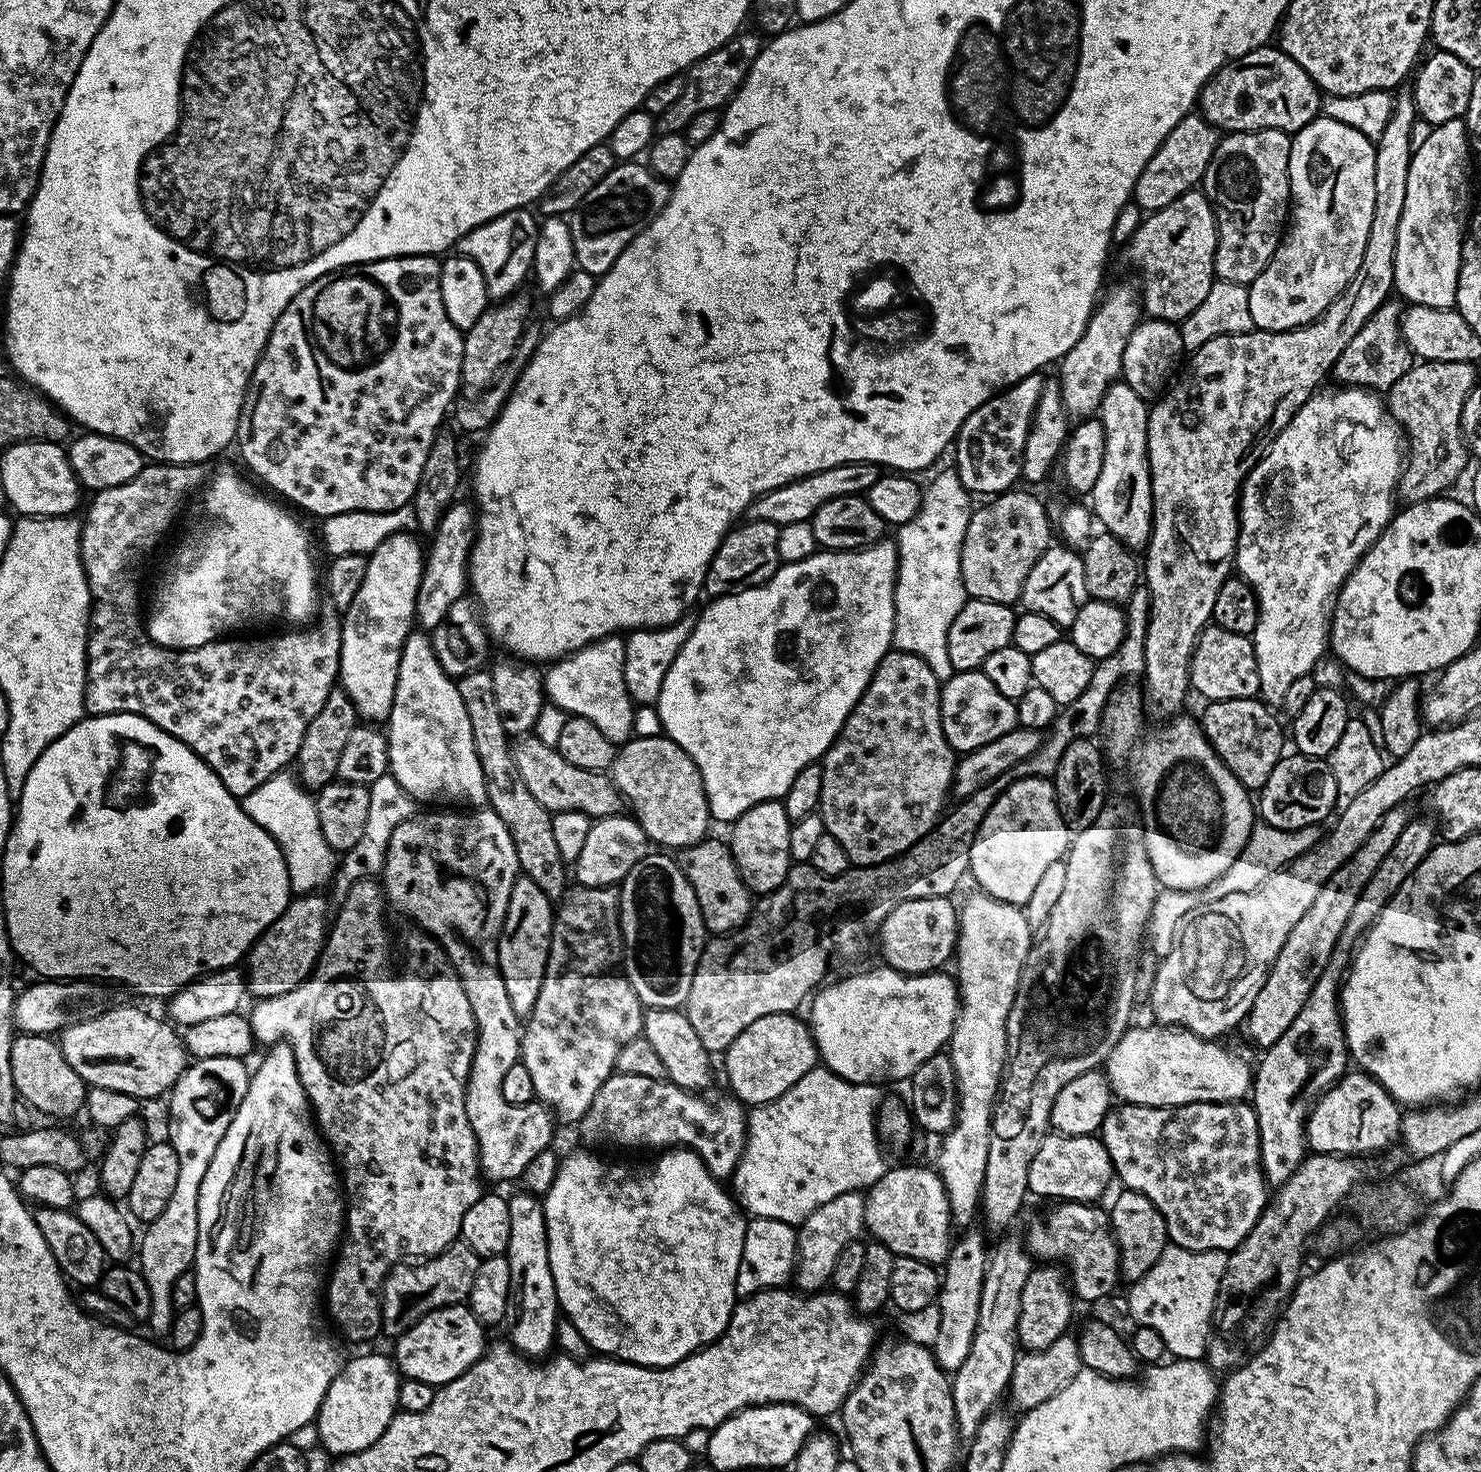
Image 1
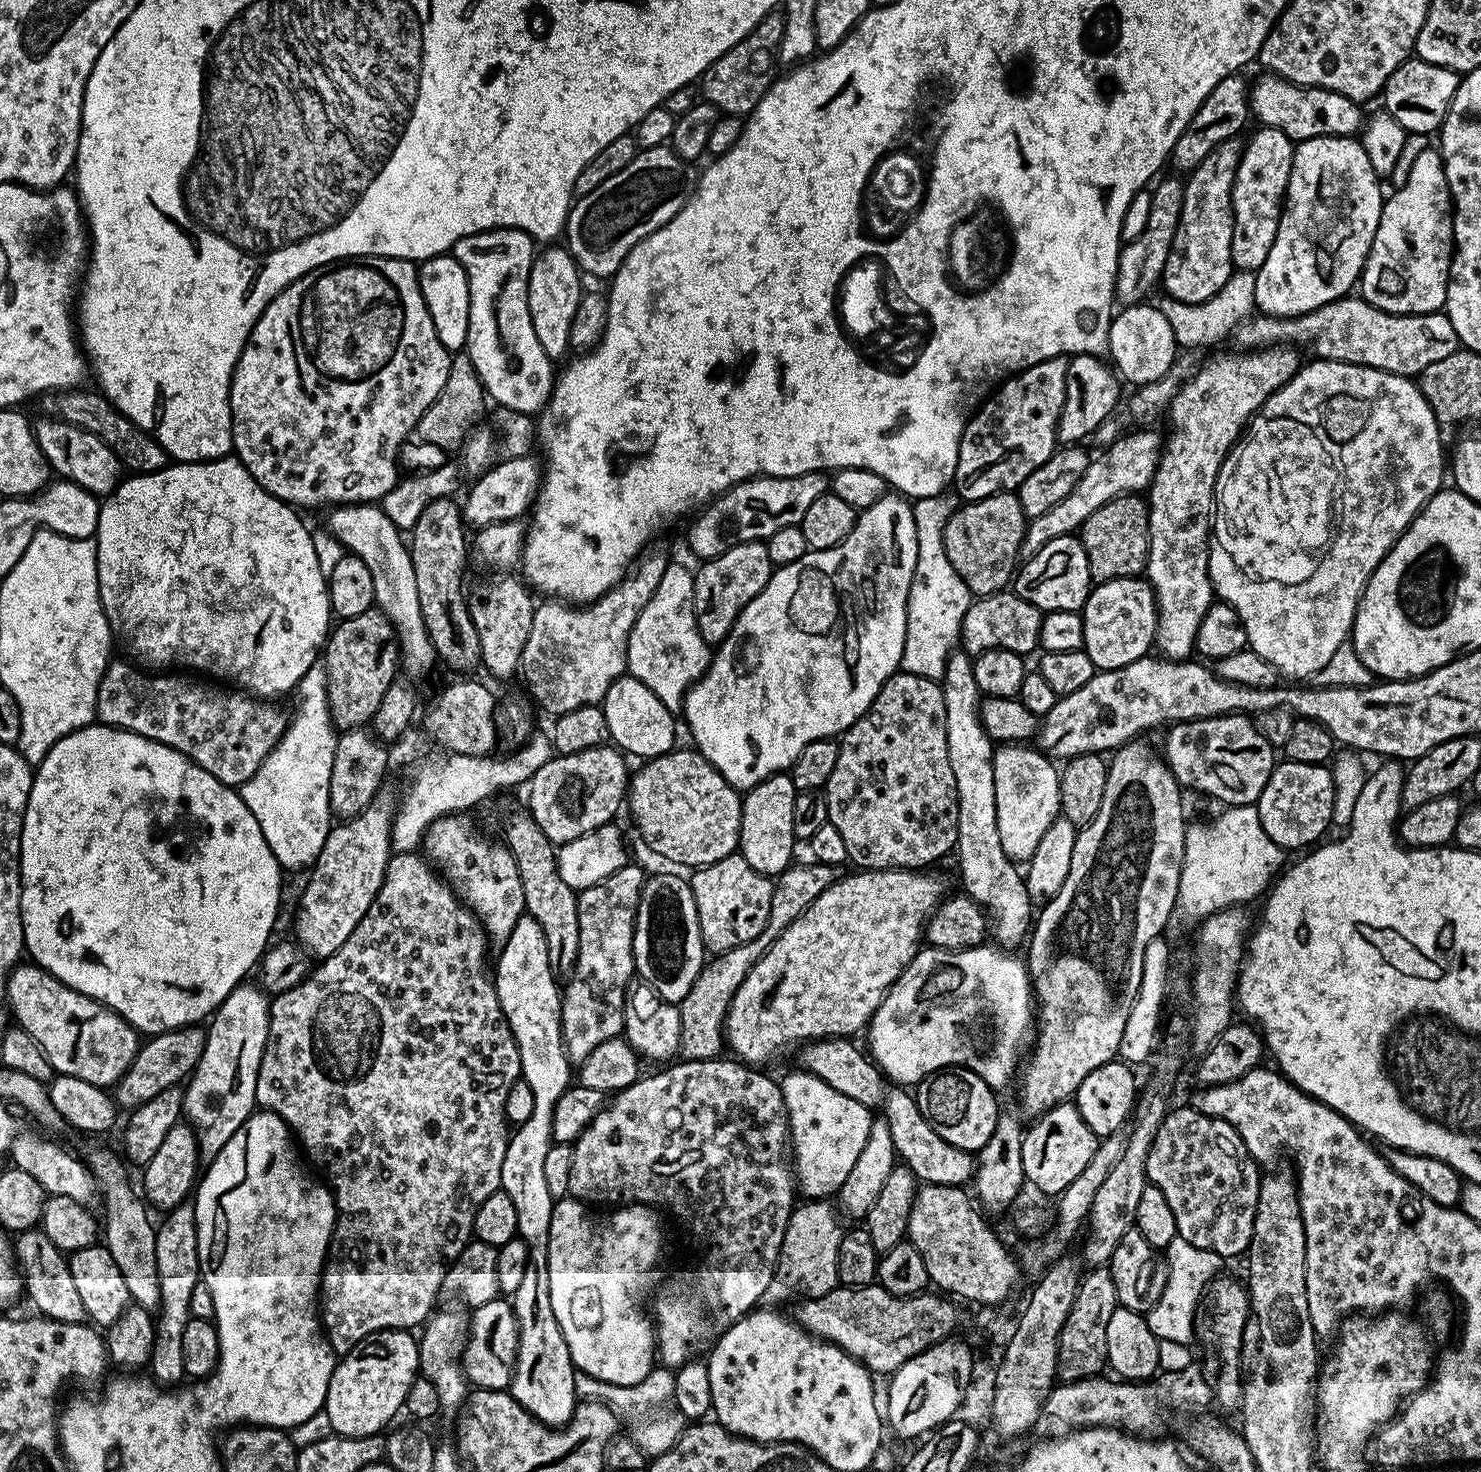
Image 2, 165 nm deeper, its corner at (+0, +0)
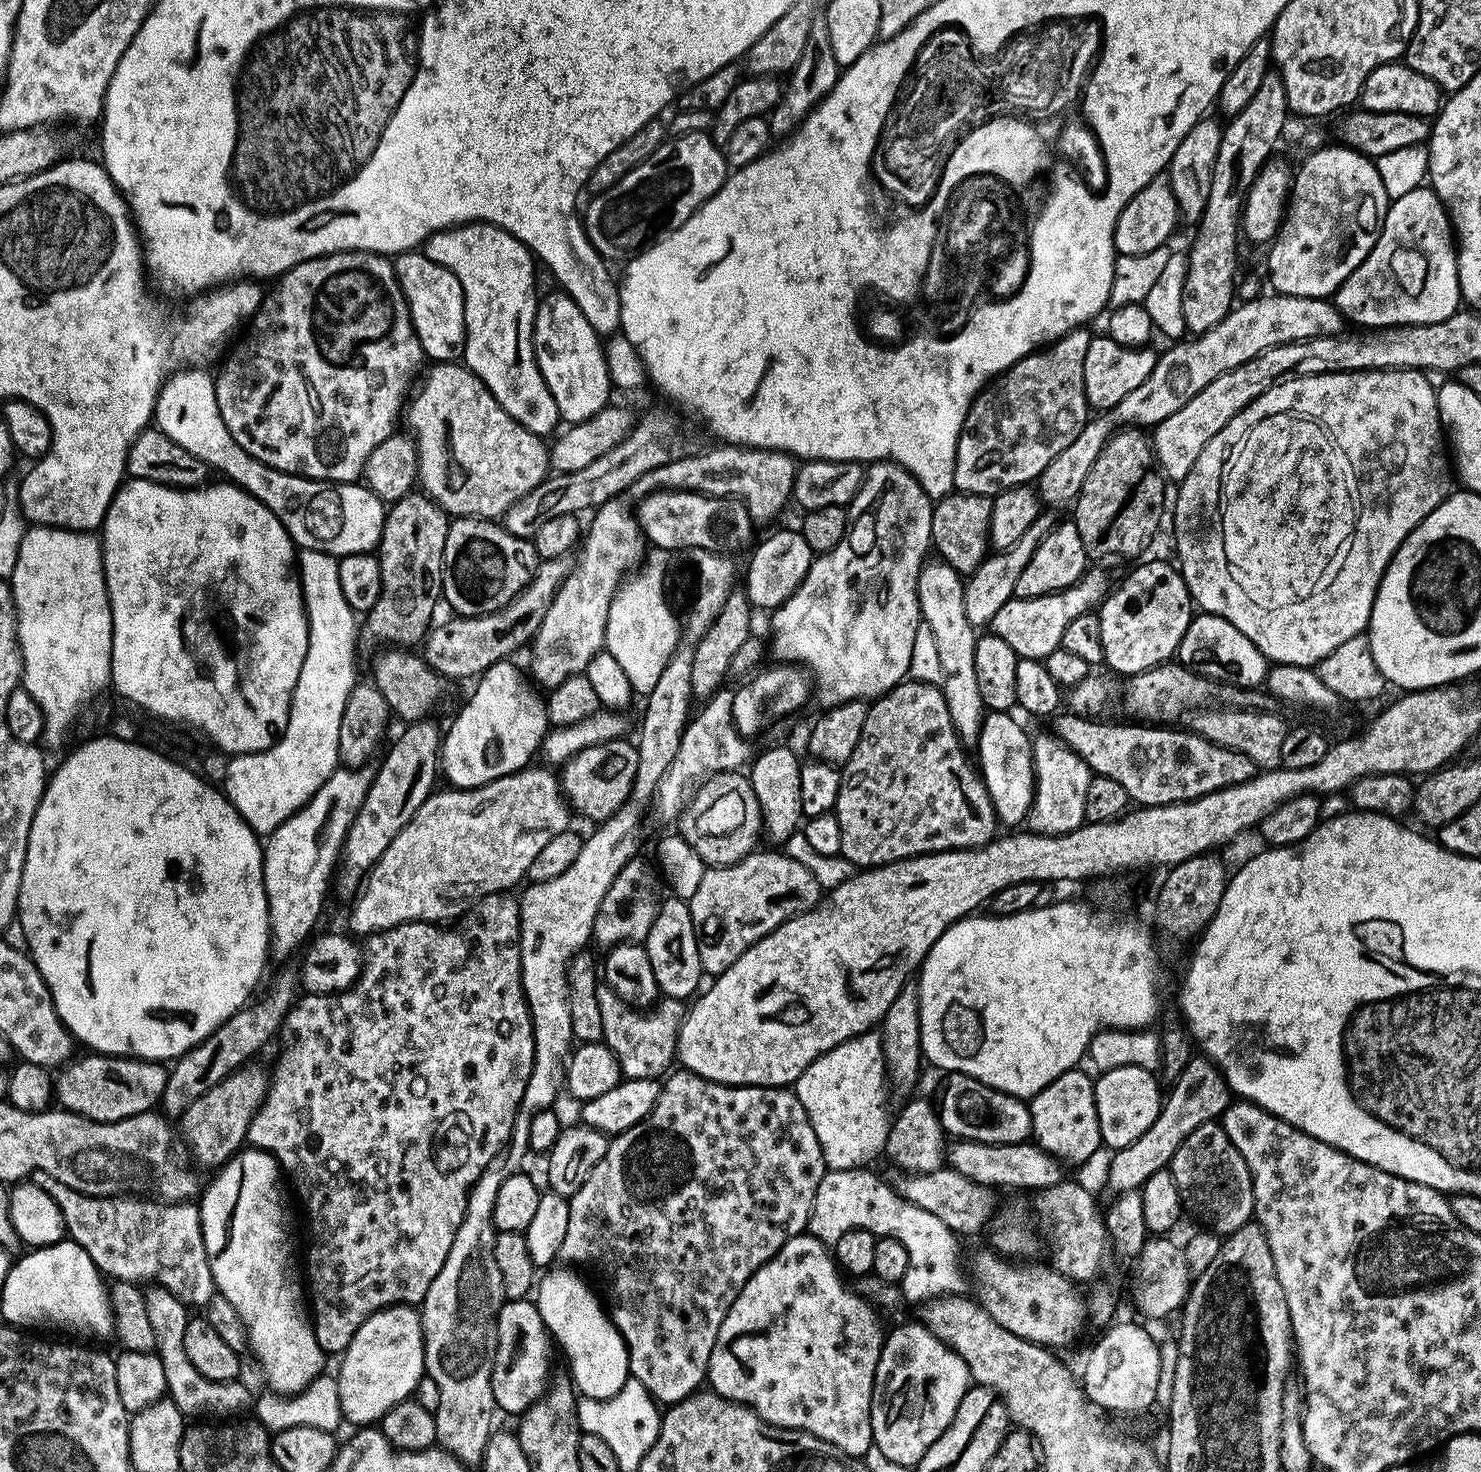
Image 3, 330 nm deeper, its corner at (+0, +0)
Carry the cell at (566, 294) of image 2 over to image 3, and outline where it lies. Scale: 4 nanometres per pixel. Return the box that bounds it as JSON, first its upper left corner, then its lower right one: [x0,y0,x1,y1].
[532,290,612,424]

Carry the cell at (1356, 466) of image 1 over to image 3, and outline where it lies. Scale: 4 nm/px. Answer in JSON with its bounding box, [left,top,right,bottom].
[1176,370,1454,668]

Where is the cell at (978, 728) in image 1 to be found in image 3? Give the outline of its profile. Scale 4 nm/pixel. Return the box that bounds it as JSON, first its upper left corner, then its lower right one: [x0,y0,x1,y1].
[1054,715,1258,806]

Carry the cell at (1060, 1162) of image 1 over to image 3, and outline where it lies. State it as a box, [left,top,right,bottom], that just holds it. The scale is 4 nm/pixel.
[1031,1067,1101,1165]

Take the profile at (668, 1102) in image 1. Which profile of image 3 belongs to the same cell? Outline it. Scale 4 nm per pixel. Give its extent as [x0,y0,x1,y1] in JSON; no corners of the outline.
[559,1070,826,1406]

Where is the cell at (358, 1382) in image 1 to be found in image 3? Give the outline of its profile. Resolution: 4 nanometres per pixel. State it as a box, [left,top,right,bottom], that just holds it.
[335,1304,424,1426]

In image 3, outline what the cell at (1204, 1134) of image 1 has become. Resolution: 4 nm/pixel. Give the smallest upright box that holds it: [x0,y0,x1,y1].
[1170,1123,1256,1238]

